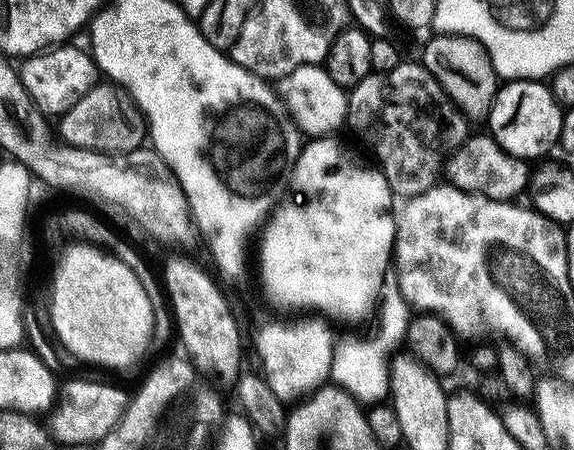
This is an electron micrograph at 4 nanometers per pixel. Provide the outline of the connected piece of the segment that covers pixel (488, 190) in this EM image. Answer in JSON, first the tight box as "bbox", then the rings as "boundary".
{"bbox":[446,132,529,202],"boundary":[[[481,132],[481,134],[473,133],[462,145],[453,150],[446,159],[446,178],[451,185],[471,194],[481,194],[490,200],[498,200],[499,202],[510,202],[519,199],[519,194],[523,195],[528,189],[529,177],[529,163],[522,158],[510,157],[491,136],[484,132]]]}

